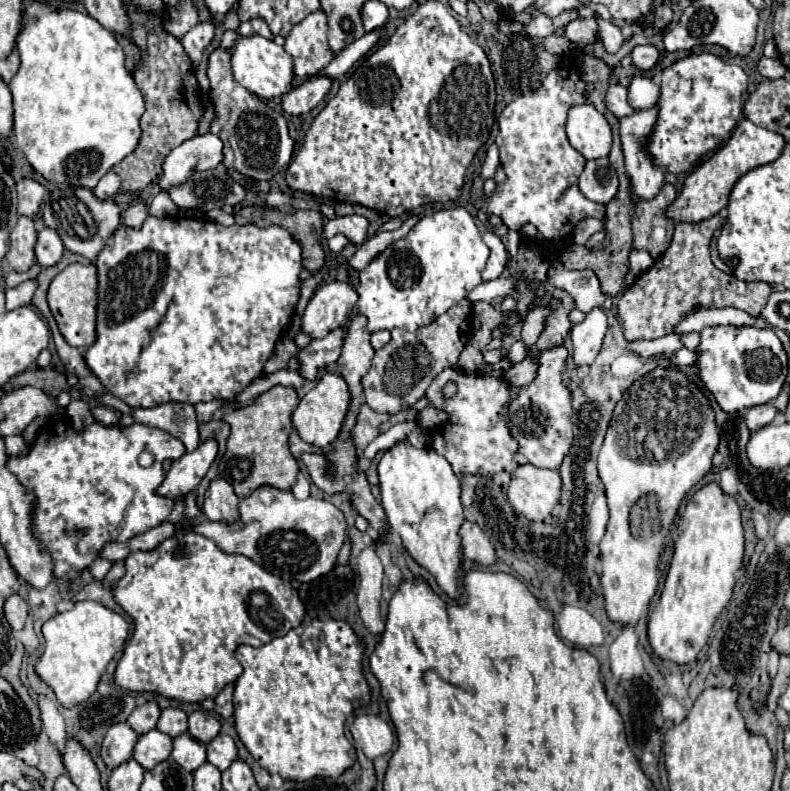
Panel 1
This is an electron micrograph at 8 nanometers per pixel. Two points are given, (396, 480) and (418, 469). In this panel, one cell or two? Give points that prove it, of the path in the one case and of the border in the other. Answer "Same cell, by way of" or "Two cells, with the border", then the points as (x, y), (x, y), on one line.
Same cell, by way of (406, 471)

